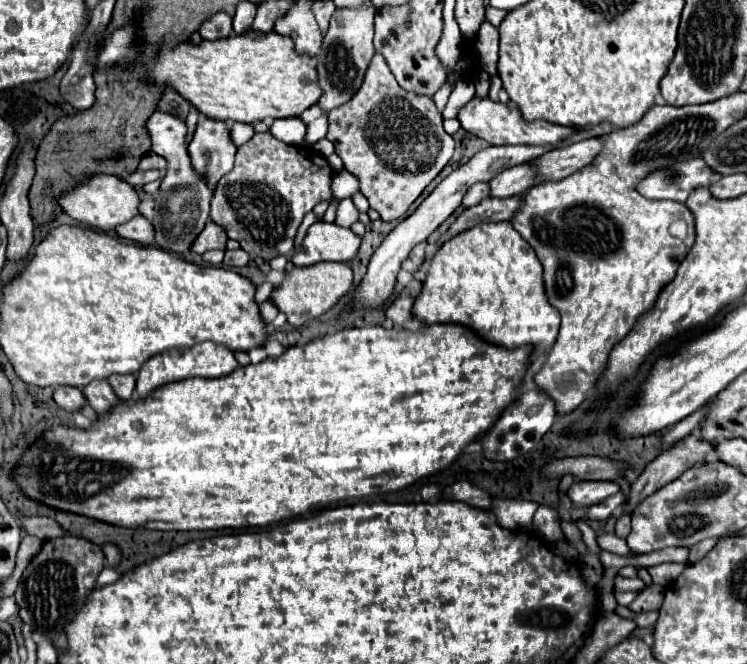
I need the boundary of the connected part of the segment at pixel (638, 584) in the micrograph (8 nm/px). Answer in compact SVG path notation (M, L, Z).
M617 574L614 578L614 590L619 592L641 592L645 588L645 582L639 577L623 578Z

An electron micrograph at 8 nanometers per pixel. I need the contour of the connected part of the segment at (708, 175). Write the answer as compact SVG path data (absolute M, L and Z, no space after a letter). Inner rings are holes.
M703 160L677 162L663 170L651 172L637 184L637 192L641 192L649 200L677 200L685 202L691 190L697 186L709 188L721 176L709 170Z

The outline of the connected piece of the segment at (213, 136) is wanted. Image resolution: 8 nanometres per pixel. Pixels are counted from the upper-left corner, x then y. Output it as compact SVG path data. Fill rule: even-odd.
M203 118L193 132L193 146L189 142L189 154L193 150L193 166L197 172L215 186L223 174L233 168L237 146L231 140L229 126L223 120Z

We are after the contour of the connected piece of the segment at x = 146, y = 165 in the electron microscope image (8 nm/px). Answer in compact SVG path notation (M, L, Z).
M151 152L149 156L145 156L143 160L140 160L139 166L137 168L138 170L149 170L149 169L163 170L166 169L166 167L167 161L163 157L157 154L153 154L153 152Z

